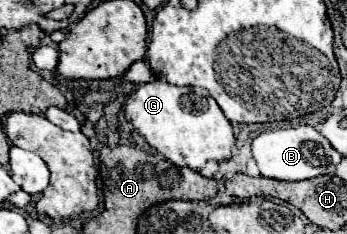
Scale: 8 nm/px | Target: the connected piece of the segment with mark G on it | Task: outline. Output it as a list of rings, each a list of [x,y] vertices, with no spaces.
[[[164,80],[138,86],[124,106],[126,120],[140,132],[140,136],[172,160],[174,166],[188,166],[202,170],[208,160],[228,160],[234,146],[234,132],[228,118],[222,114],[216,100],[204,88],[182,88]]]

